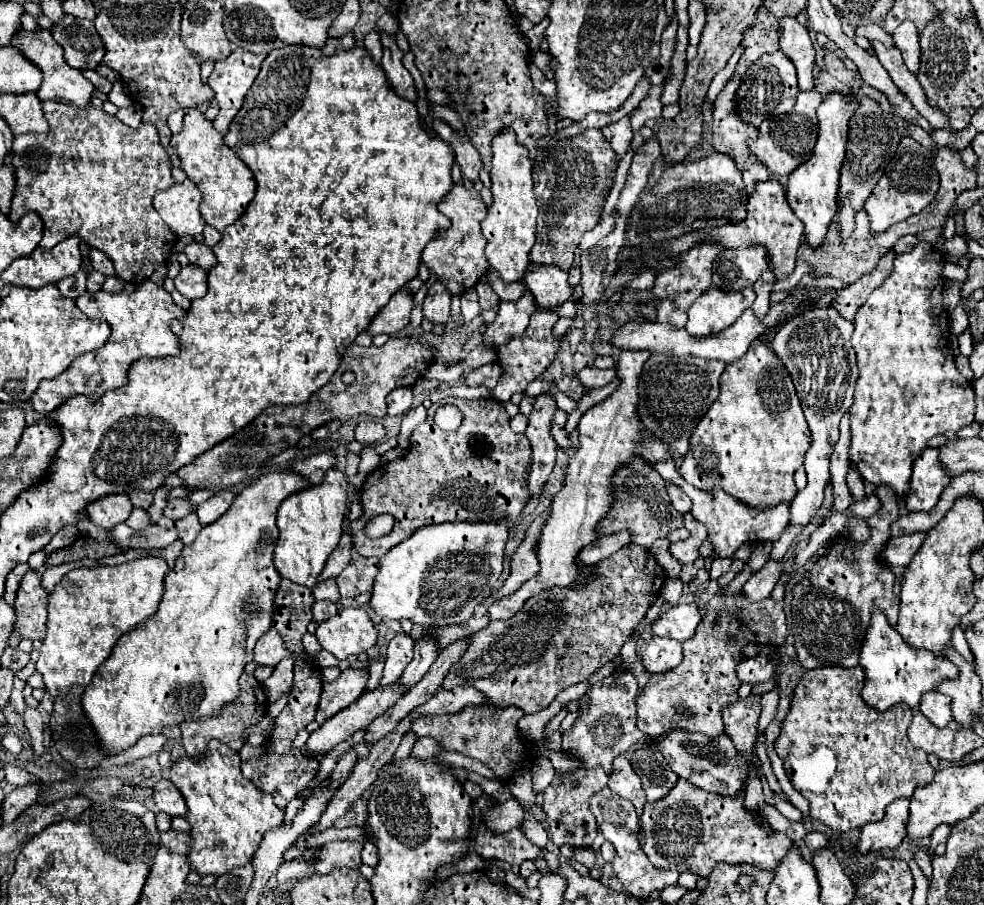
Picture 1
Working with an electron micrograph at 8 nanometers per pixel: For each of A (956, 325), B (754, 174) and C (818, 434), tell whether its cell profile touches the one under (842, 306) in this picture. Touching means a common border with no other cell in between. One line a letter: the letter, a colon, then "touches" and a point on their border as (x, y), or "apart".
A: apart
B: apart
C: touches (840, 313)

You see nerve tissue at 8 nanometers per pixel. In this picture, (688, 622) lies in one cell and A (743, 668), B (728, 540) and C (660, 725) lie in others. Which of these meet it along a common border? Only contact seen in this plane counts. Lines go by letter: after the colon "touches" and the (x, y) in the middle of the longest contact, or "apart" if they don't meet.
A: apart
B: apart
C: touches (695, 631)

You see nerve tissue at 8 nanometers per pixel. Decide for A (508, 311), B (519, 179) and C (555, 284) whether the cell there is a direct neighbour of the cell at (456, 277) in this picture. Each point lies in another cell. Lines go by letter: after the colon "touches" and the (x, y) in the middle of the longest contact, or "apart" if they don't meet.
A: apart
B: touches (484, 238)
C: apart

